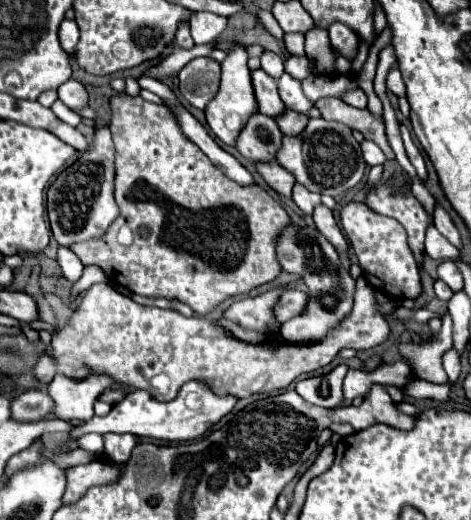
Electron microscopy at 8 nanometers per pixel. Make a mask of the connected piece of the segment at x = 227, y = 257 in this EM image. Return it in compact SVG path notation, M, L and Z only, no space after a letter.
M117 95L111 99L111 109L113 109L113 119L111 119L111 135L113 135L113 143L115 143L115 167L117 167L117 179L115 179L115 201L121 209L121 215L113 221L113 225L107 229L107 233L101 239L89 239L77 245L71 245L71 249L77 253L77 257L83 261L83 265L99 265L107 277L123 287L127 287L129 291L143 295L143 297L153 297L153 299L177 299L185 305L189 305L195 315L207 315L211 313L221 301L225 301L227 297L235 297L235 295L243 295L249 293L253 287L263 285L273 281L279 273L281 273L281 265L277 261L277 233L281 233L281 229L285 229L285 225L289 225L289 215L287 211L259 185L251 185L251 187L243 187L237 185L235 181L229 181L203 153L201 149L197 149L197 145L193 145L183 133L181 127L177 125L177 117L173 117L173 111L165 105L155 105L155 103L147 103L141 97L129 97L129 95Z

